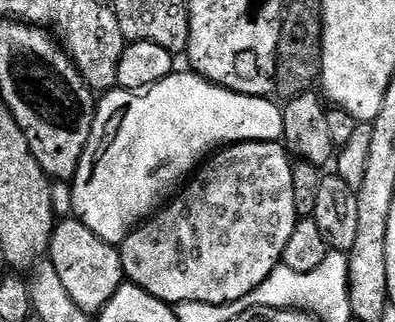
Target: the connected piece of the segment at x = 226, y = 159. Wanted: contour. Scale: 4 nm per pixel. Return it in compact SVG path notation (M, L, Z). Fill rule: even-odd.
M281 142L273 143L235 143L219 150L213 157L207 158L199 166L196 174L169 200L168 205L150 216L141 225L130 232L130 236L120 244L122 252L122 273L129 282L135 283L152 297L160 301L177 305L180 303L231 303L240 301L240 297L248 297L256 285L260 285L282 262L284 245L288 245L288 237L292 237L292 229L296 229L299 216L296 211L295 198L292 193L292 175L295 164Z

